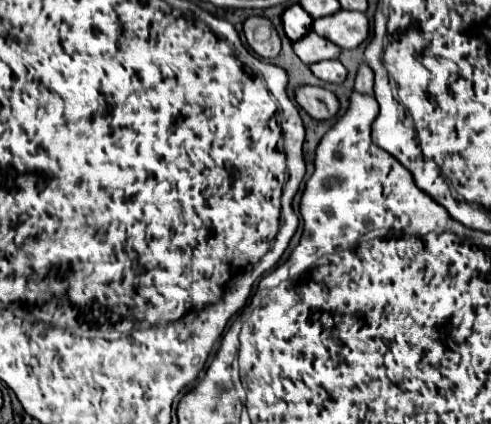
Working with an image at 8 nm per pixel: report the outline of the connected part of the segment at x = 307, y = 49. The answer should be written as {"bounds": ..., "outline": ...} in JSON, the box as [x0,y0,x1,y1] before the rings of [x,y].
{"bounds":[294,31,340,63],"outline":[[[314,31],[308,33],[304,39],[294,43],[294,53],[306,63],[318,63],[318,61],[326,61],[326,59],[338,59],[340,57],[340,49],[330,43],[328,39],[322,39],[320,35],[316,35]]]}

